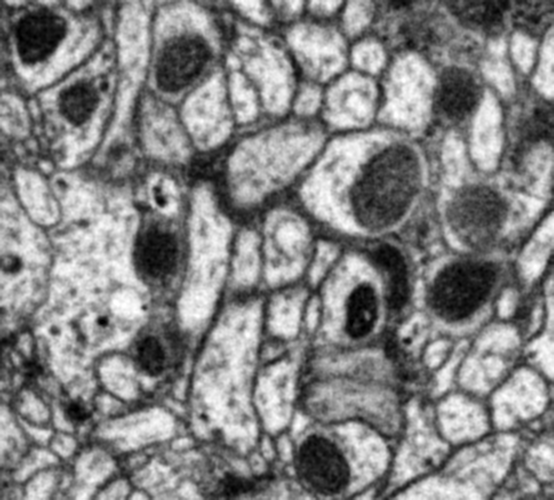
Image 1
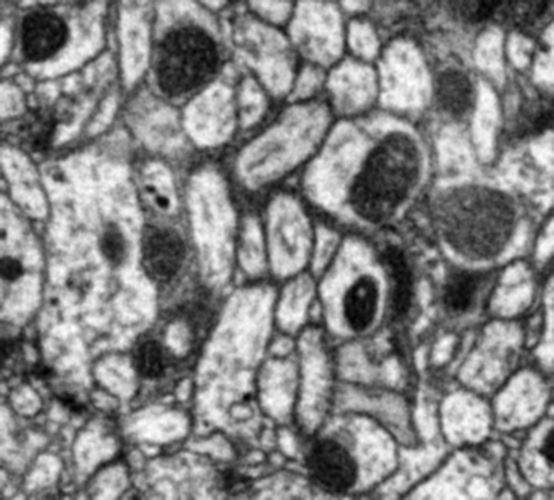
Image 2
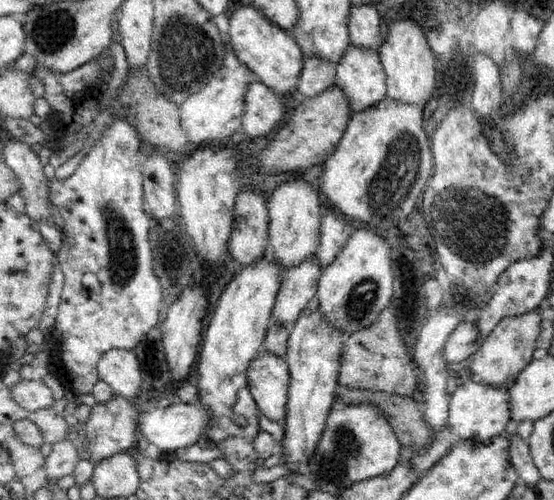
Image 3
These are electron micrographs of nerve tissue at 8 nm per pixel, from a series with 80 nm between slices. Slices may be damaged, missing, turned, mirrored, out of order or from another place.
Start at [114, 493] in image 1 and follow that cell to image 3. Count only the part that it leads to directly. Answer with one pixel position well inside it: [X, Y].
[119, 477]

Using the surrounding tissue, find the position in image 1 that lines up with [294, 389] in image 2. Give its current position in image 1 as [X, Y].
[290, 390]

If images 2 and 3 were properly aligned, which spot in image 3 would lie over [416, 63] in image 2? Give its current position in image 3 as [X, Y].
[419, 59]

